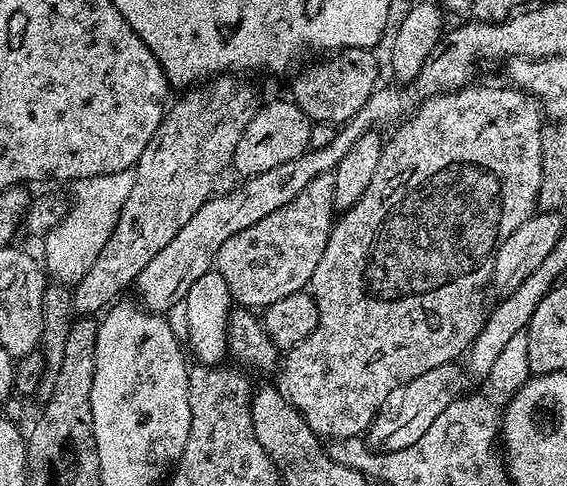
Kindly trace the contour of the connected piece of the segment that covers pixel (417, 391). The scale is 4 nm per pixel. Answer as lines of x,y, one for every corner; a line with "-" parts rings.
454,361
435,369
427,369
427,373
392,391
369,422
367,442
370,448
398,451
407,449
407,445
415,445
415,441
419,441
419,437
423,437
423,433
427,433
427,429
435,425
435,417
439,417
439,413
443,413
443,409
447,409
447,405
451,405
462,394
461,385
466,381
462,364

